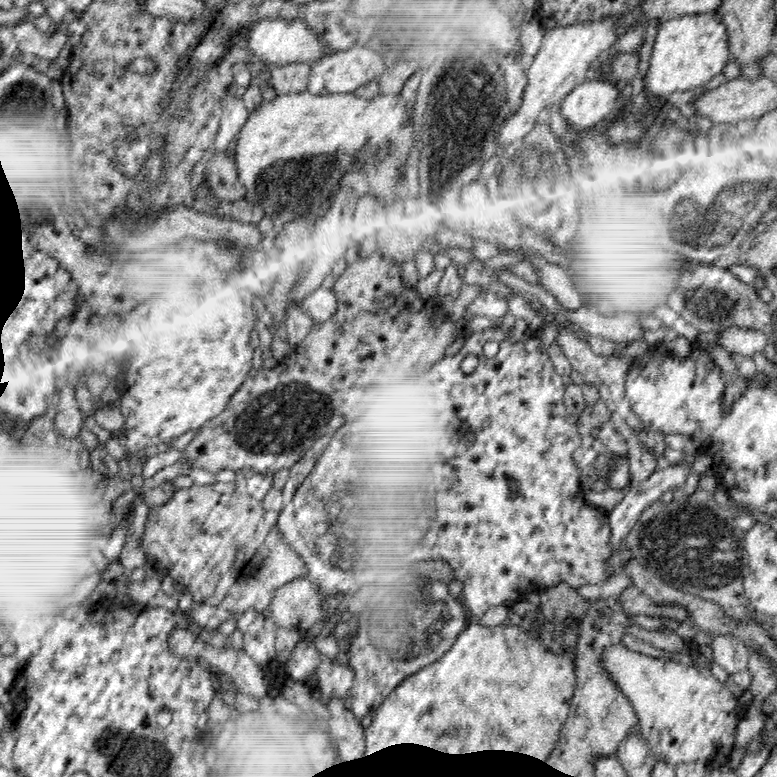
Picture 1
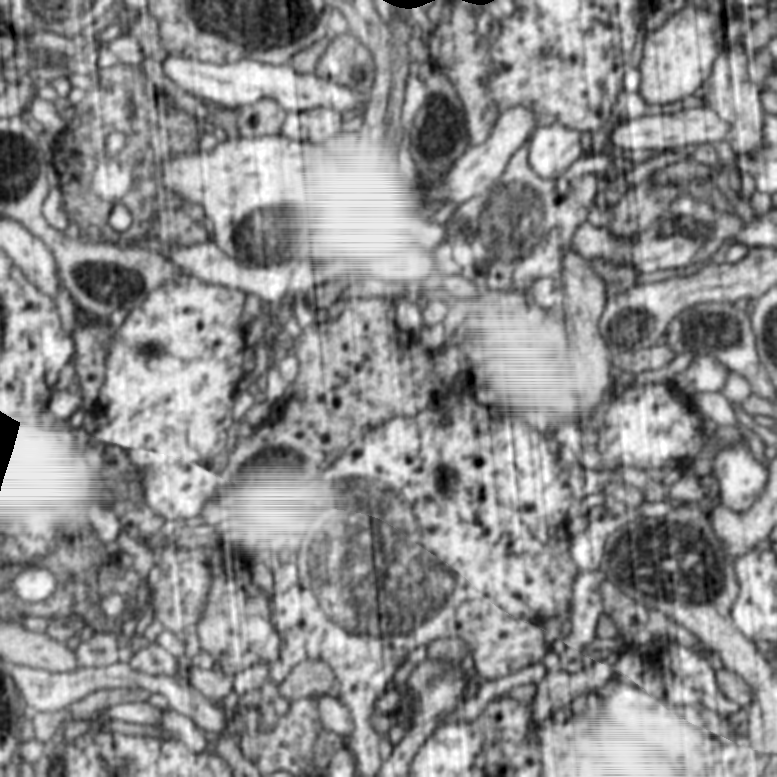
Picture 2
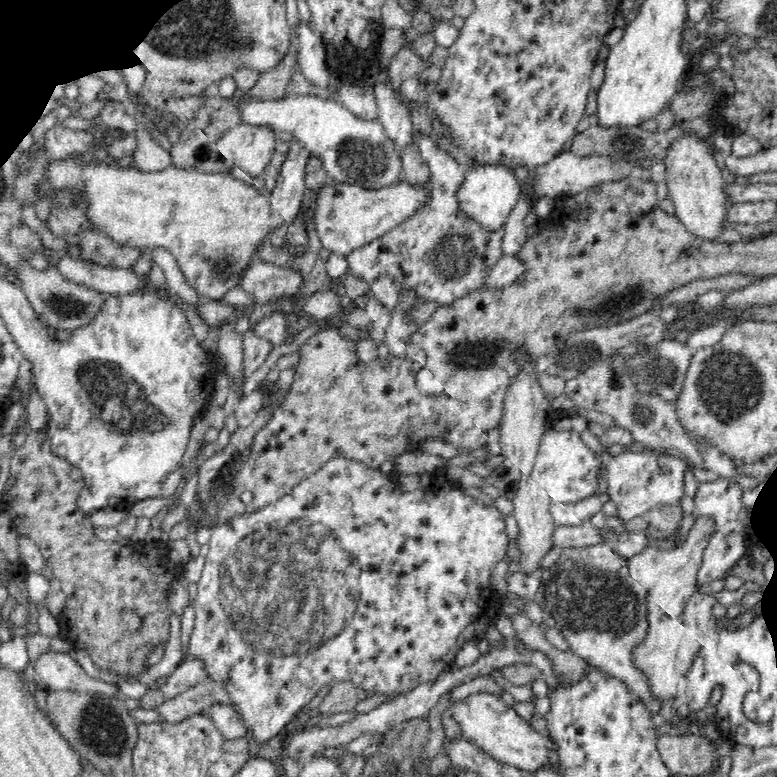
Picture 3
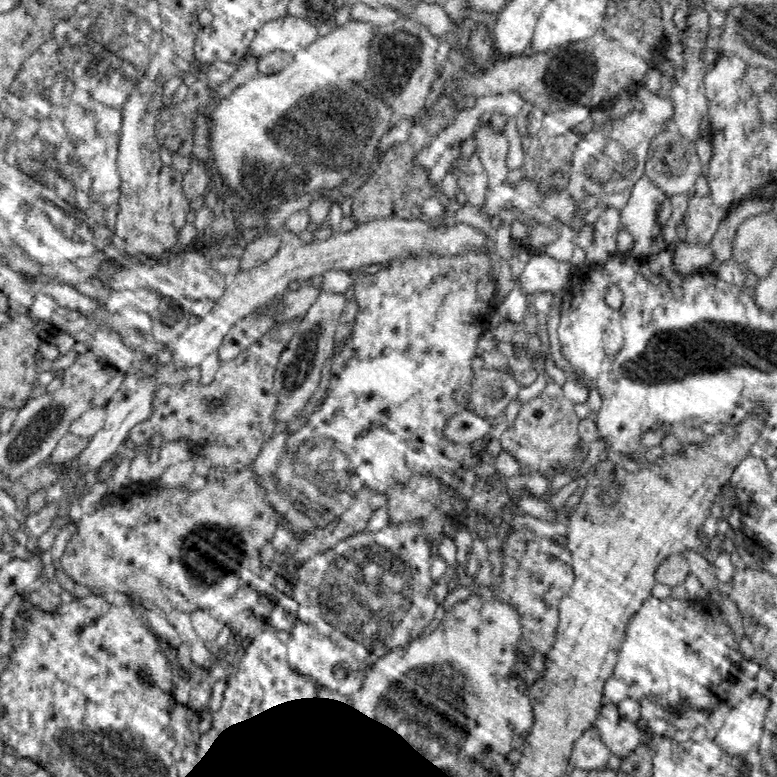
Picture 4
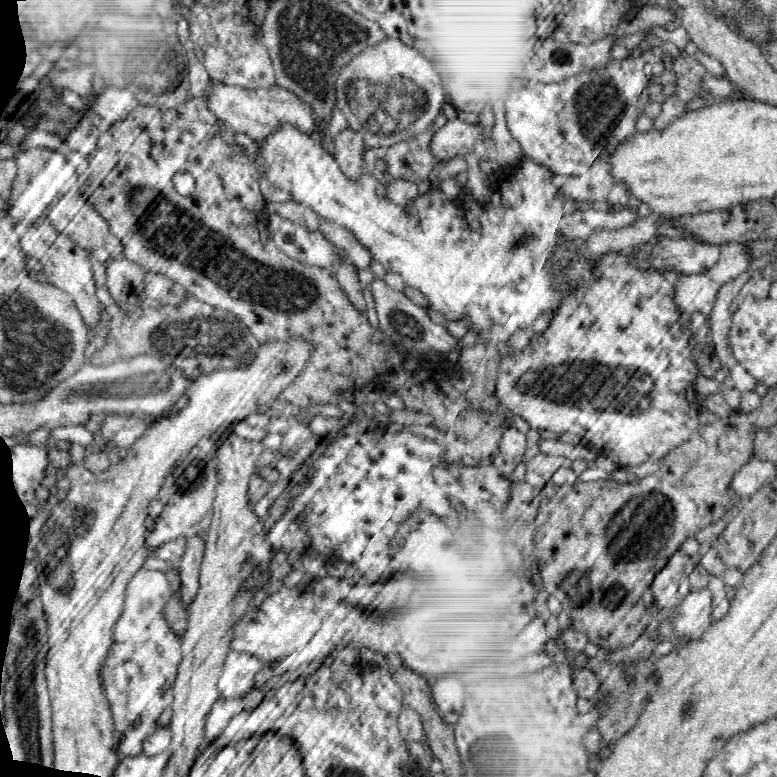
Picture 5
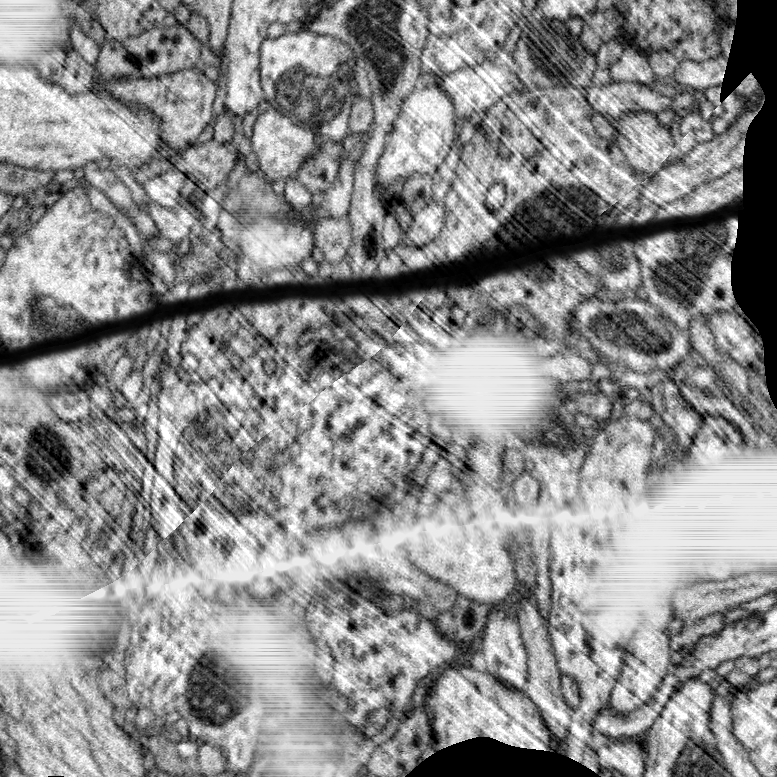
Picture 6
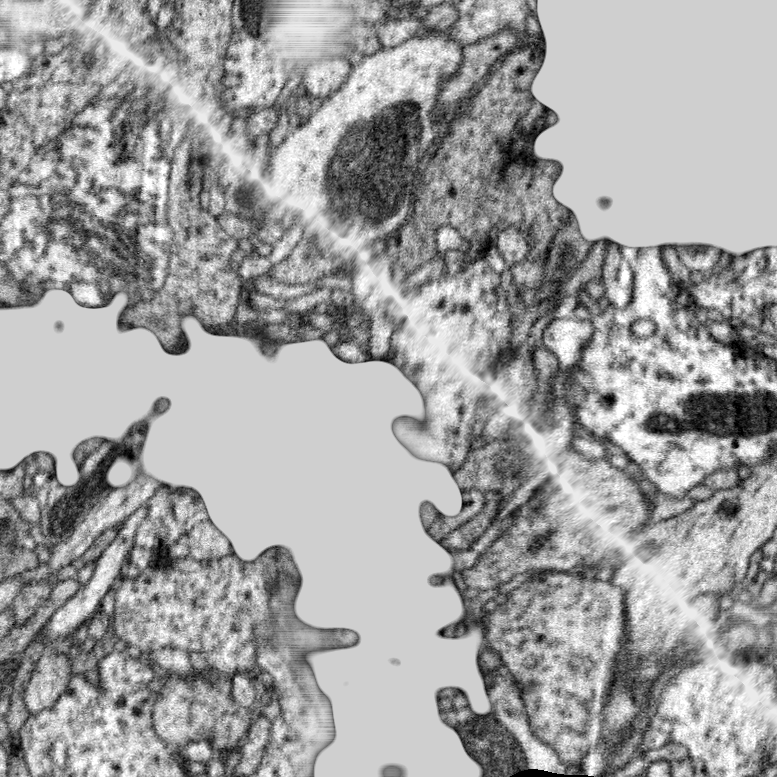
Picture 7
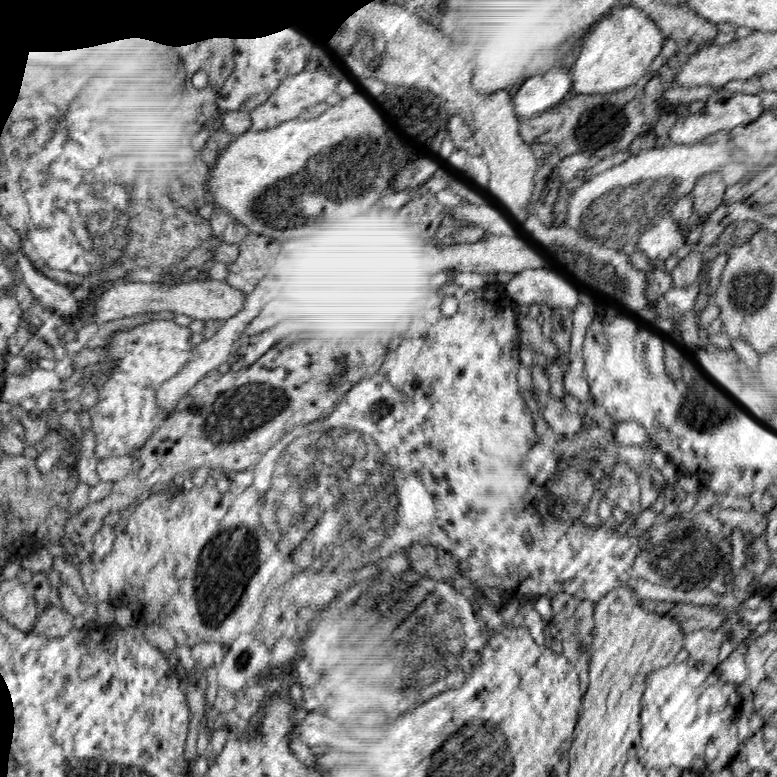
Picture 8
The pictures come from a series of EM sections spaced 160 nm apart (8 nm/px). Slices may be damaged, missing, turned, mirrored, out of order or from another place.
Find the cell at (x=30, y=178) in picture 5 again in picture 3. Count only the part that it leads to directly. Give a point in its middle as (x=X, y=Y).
(x=695, y=180)

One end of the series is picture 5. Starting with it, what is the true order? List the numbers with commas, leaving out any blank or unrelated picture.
5, 6, 3, 2, 1, 8, 4, 7

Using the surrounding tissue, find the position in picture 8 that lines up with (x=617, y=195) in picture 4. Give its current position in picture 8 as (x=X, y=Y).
(x=623, y=240)

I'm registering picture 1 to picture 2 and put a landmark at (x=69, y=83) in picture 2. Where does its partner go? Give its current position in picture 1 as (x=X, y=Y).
(x=93, y=25)

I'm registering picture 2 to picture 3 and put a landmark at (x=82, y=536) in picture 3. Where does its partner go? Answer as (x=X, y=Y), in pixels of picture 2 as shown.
(x=173, y=526)

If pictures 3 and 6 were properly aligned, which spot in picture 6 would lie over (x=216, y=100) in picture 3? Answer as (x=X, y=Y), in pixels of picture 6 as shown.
(x=164, y=40)

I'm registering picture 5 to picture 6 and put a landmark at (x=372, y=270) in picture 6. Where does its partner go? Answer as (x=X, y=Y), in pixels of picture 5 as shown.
(x=331, y=266)

